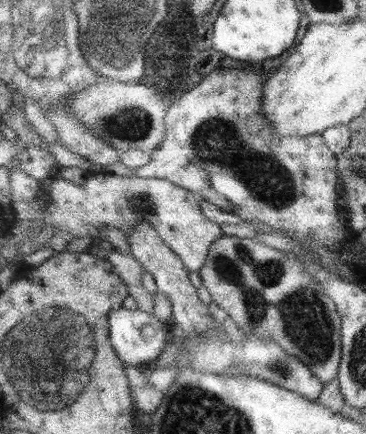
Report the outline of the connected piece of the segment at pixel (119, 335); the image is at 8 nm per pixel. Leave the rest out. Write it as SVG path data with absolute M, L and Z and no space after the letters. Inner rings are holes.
M121 307L109 314L109 321L109 337L121 361L133 366L147 363L152 367L156 363L167 344L167 327L153 312L141 311L137 307L135 309Z

